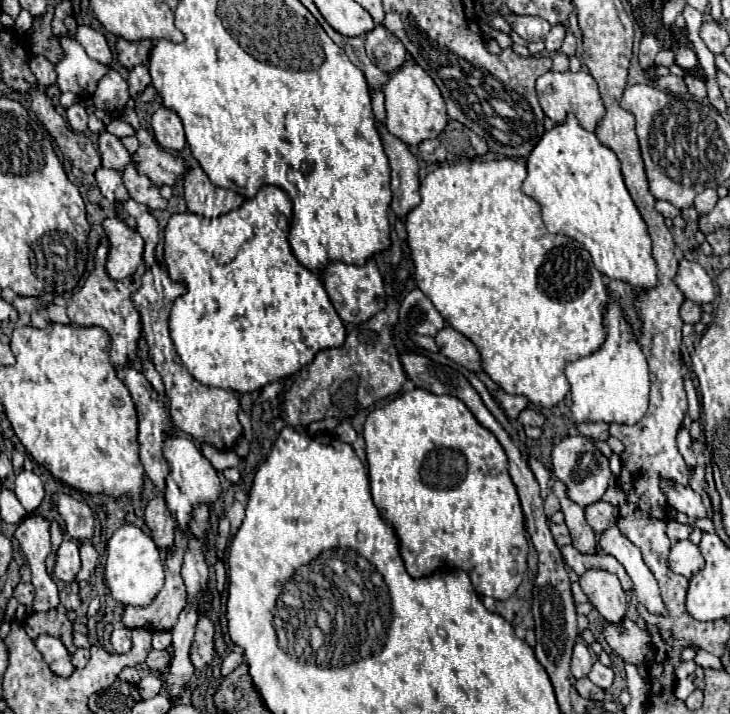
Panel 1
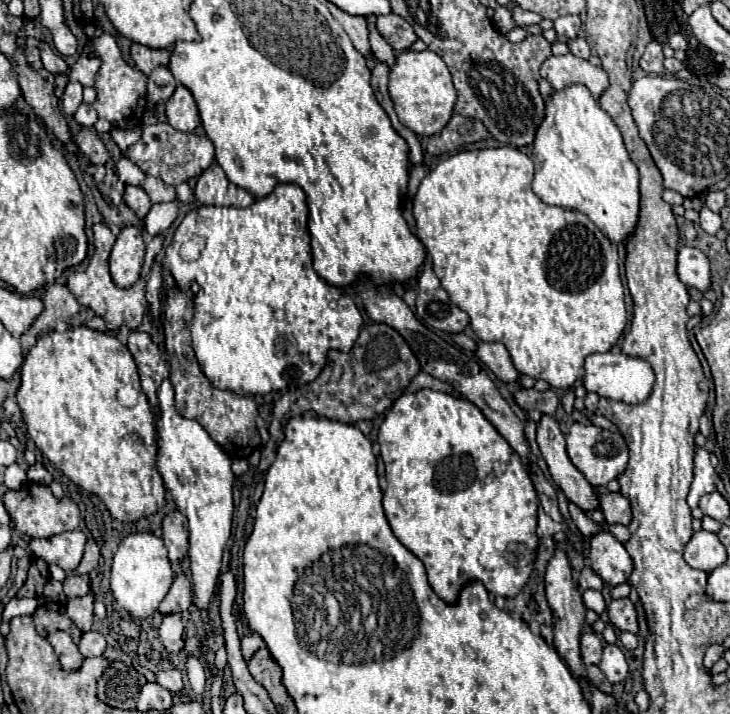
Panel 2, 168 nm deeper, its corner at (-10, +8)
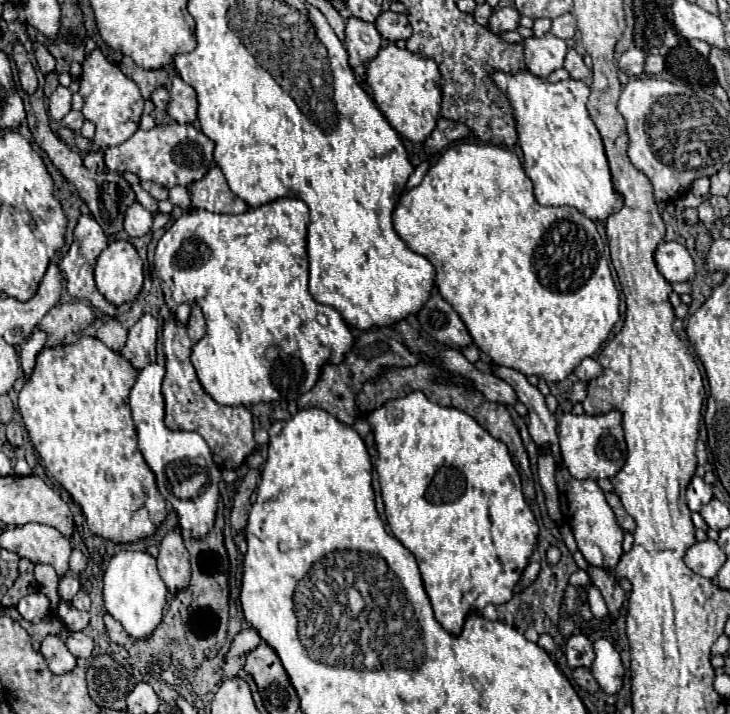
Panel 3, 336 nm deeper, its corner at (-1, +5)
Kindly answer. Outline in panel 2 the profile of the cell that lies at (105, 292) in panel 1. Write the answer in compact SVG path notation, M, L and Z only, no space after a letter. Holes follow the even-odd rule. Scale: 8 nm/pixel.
M95 225L93 227L95 231L95 253L89 261L89 267L85 271L75 271L69 275L69 281L67 281L67 287L71 289L71 293L75 295L75 299L91 309L95 315L103 317L105 325L109 331L117 331L121 329L123 325L127 325L129 329L137 329L143 321L143 315L147 311L147 301L145 301L145 277L149 275L151 266L156 255L161 251L163 245L162 237L154 237L148 241L145 254L145 265L142 268L139 281L129 287L129 289L121 289L113 283L111 279L111 273L109 273L109 253L111 253L111 247L113 247L113 241L115 241L115 235L109 231L107 225Z

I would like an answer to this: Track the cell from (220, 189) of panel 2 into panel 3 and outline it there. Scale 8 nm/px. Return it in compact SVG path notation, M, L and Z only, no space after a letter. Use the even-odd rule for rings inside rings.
M212 166L202 180L192 182L188 192L194 208L222 214L242 214L248 210L248 204L228 188L226 178L218 166Z

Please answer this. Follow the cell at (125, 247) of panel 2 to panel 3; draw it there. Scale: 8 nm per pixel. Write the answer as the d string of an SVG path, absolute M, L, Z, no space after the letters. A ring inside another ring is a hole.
M126 240L110 242L94 266L94 278L104 298L120 306L138 298L144 282L142 260L136 248Z

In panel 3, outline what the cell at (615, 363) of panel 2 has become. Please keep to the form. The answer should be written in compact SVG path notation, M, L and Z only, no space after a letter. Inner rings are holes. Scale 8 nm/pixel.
M584 358L584 360L580 362L580 366L574 370L574 374L576 374L582 382L588 382L588 380L592 380L592 378L596 378L596 376L602 374L602 366L600 366L594 358Z

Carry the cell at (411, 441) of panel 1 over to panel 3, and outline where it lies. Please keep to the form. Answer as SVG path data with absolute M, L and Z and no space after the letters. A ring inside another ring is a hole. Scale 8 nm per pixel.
M412 392L376 408L368 422L374 432L382 500L392 534L414 554L424 588L430 596L440 626L458 636L466 616L486 604L504 604L530 562L538 542L538 524L520 486L520 475L506 444L492 438L472 416L462 410L430 402L422 392Z

